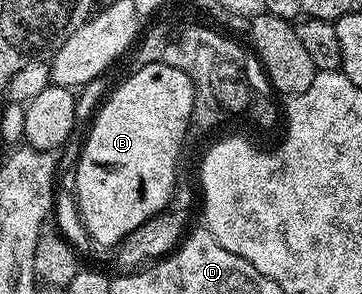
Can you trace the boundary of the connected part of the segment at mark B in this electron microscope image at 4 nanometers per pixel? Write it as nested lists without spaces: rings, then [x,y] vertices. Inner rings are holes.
[[[163,62],[142,65],[109,94],[108,101],[92,120],[88,141],[80,152],[74,183],[76,205],[80,207],[80,216],[93,245],[118,245],[132,231],[171,205],[178,169],[176,159],[180,156],[180,147],[185,147],[184,135],[190,127],[192,110],[196,107],[192,79],[182,74],[182,70]]]

